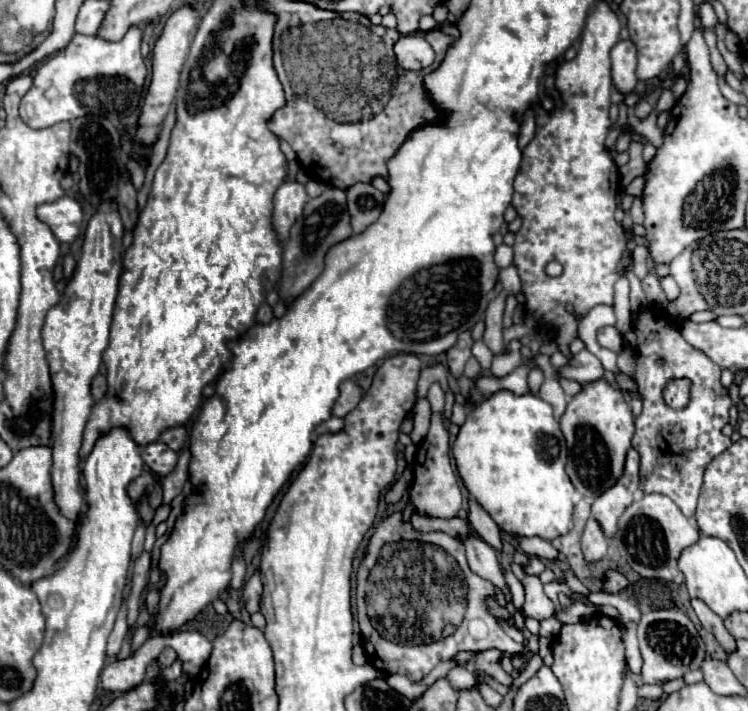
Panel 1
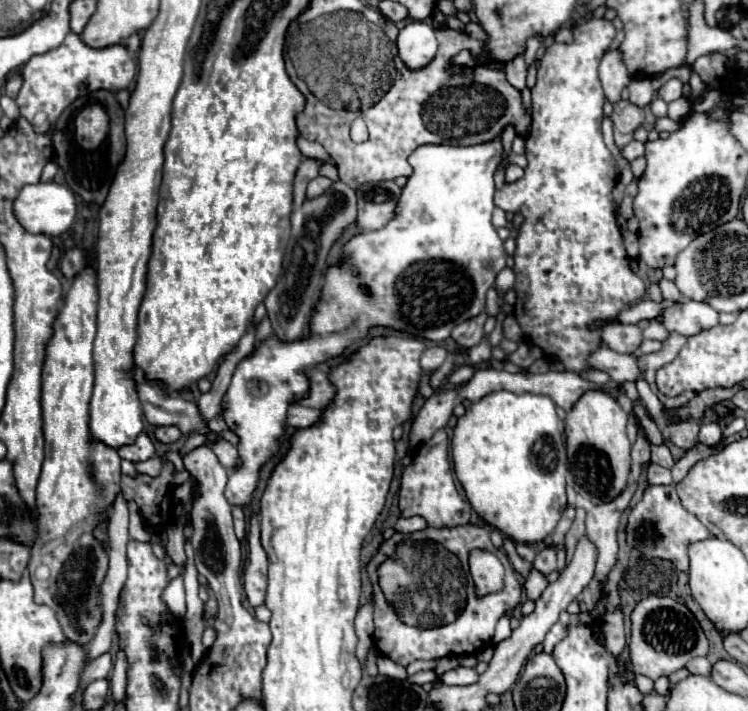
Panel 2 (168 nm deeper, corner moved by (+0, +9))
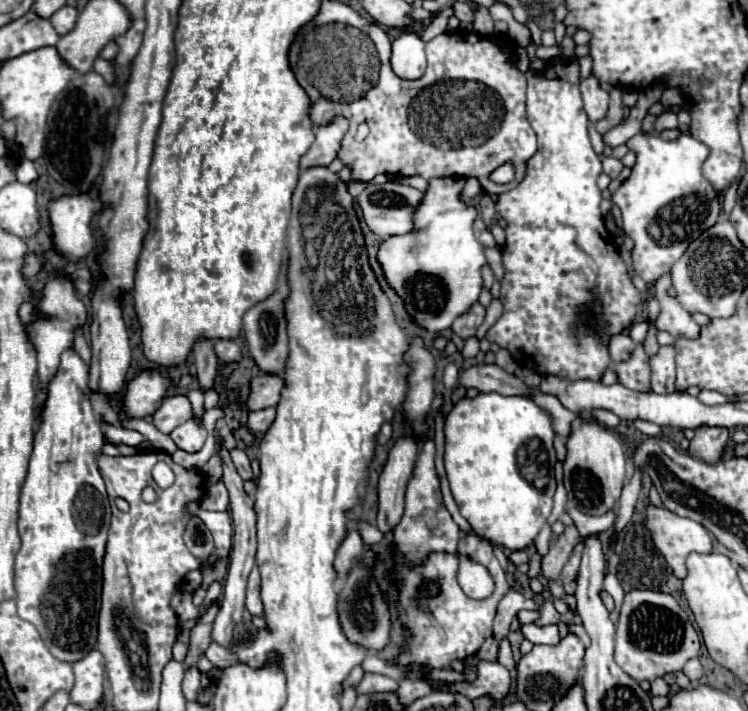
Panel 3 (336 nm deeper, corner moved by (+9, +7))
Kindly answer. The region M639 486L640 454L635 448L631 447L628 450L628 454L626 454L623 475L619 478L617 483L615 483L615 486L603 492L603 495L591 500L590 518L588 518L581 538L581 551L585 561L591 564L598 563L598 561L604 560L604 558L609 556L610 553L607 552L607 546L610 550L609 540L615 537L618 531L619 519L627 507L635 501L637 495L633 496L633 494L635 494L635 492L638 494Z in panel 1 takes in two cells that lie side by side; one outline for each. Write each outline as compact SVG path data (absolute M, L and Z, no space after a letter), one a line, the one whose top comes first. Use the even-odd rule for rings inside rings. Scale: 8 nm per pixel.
M630 448L626 454L624 472L615 486L603 492L603 495L591 500L590 517L597 520L603 535L609 540L615 537L621 515L638 494L640 486L640 454Z
M590 517L586 523L583 535L581 538L581 551L584 560L588 563L598 563L609 556L607 546L610 550L609 539L603 535L597 520Z

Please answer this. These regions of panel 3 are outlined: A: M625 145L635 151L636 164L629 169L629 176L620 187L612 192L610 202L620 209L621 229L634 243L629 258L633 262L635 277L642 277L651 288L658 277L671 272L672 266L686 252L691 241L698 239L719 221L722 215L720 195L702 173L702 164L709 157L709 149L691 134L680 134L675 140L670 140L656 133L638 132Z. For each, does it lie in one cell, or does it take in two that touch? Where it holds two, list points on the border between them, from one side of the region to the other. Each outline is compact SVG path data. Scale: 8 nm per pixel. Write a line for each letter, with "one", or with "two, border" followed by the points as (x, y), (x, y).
A: one

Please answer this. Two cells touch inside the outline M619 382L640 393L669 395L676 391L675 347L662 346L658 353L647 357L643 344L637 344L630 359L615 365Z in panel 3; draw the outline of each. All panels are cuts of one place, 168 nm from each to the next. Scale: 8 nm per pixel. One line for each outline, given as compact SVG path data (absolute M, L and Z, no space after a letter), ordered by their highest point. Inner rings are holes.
M637 344L630 359L615 365L619 382L640 393L651 392L651 368L643 344Z
M662 346L658 353L649 357L651 368L651 392L659 395L669 395L676 391L677 377L675 364L675 347Z

